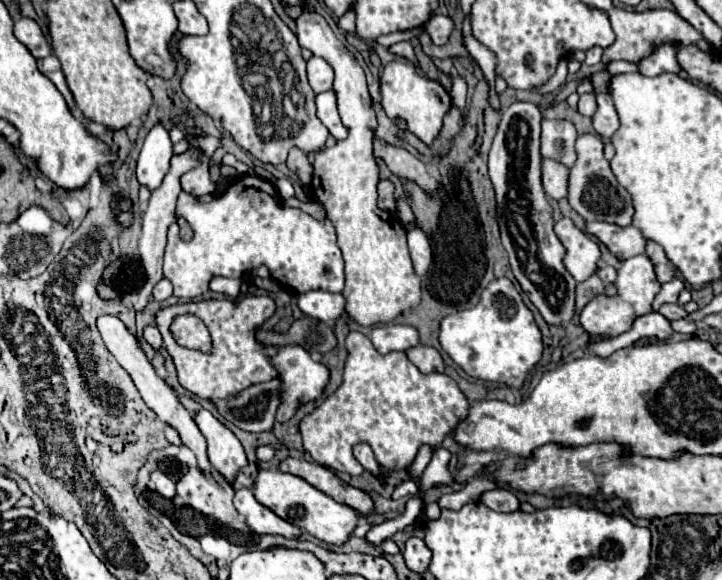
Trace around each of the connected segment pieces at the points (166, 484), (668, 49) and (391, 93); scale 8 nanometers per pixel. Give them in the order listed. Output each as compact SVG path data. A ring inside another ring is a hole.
M161 470L154 471L150 476L155 484L155 490L165 498L173 498L175 496L175 482Z
M663 44L663 46L655 48L655 52L651 56L647 56L639 62L641 74L645 74L645 76L659 76L665 72L681 74L683 68L677 62L677 52L679 52L679 46L675 46L675 44Z
M393 60L383 68L381 74L381 105L391 120L403 119L406 122L406 130L413 132L429 146L443 126L443 116L451 108L451 98L437 80L419 76L415 72L413 62Z

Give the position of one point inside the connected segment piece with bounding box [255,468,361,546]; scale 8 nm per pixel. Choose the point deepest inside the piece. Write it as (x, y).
(290, 497)

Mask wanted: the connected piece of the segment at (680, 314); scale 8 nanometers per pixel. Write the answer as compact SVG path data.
M663 304L659 308L659 312L667 318L667 320L681 320L681 318L687 318L687 312L683 310L683 306L679 304Z

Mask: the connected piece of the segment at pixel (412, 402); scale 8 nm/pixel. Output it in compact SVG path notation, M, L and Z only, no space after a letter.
M361 332L347 336L347 352L343 386L301 420L303 446L317 464L355 476L353 446L365 442L383 468L405 470L423 444L441 446L443 438L467 416L469 400L451 376L421 374L405 352L381 356Z

